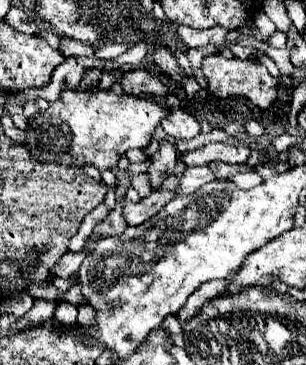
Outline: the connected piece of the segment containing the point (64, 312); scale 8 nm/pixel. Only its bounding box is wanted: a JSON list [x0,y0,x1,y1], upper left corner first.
[55,300,77,326]

